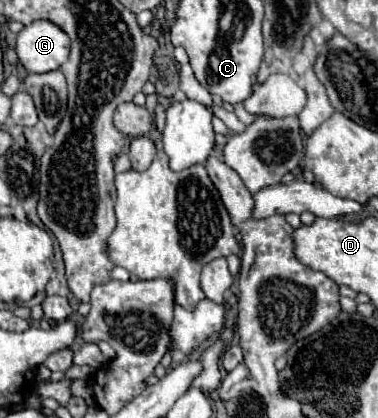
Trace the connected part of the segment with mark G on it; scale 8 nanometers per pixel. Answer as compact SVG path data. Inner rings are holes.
M35 21L17 35L17 55L29 73L59 69L69 57L71 41L61 27L51 21Z

